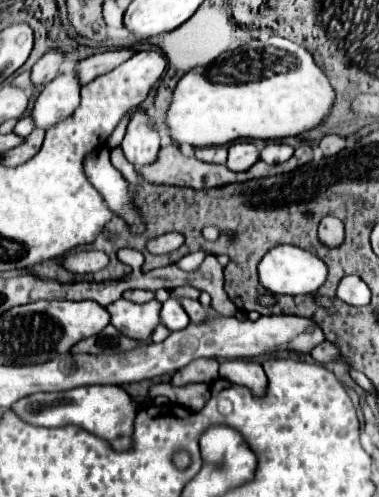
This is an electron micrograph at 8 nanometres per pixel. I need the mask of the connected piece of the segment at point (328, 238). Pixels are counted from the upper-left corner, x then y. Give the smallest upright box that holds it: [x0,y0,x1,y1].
[318,216,344,246]

